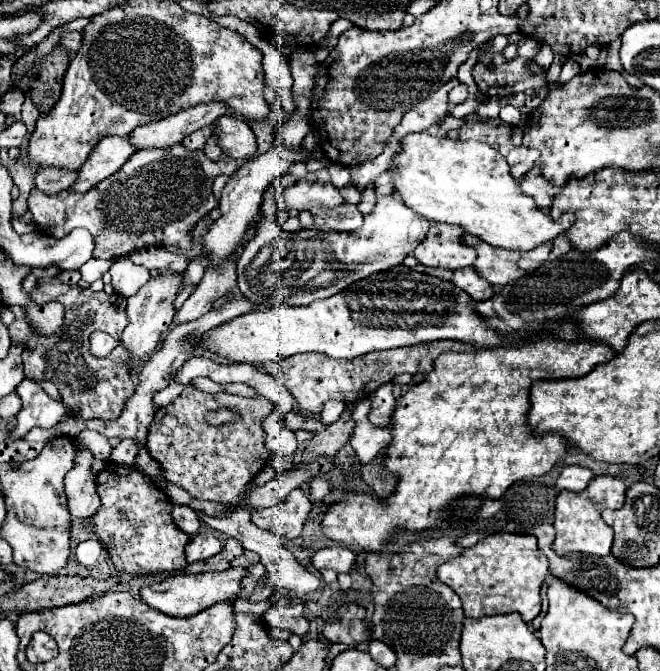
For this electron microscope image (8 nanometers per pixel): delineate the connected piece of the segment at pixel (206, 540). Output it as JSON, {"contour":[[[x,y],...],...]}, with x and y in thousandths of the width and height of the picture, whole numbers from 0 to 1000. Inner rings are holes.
{"contour":[[[300,793],[285,811],[282,811],[282,838],[300,838],[327,829],[336,820],[336,811],[327,799],[318,793]]]}

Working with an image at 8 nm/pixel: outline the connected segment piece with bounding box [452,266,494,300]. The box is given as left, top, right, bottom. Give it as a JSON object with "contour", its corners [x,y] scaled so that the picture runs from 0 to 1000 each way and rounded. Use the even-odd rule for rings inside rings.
{"contour":[[[715,396],[691,402],[685,420],[694,429],[700,429],[706,438],[712,438],[718,447],[736,447],[736,444],[742,444],[748,438],[745,426],[727,408],[721,408],[721,402]]]}

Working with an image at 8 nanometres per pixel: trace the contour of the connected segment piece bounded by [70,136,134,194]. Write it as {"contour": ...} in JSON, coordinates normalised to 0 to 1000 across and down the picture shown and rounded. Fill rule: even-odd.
{"contour":[[[161,203],[152,215],[145,215],[127,247],[118,253],[118,265],[106,283],[118,289],[133,286],[152,268],[179,256],[200,230],[203,218],[194,212],[194,203]]]}

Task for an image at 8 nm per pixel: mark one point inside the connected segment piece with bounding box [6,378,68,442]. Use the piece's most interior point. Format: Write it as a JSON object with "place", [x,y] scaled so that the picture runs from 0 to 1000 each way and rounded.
{"place":[58,611]}

